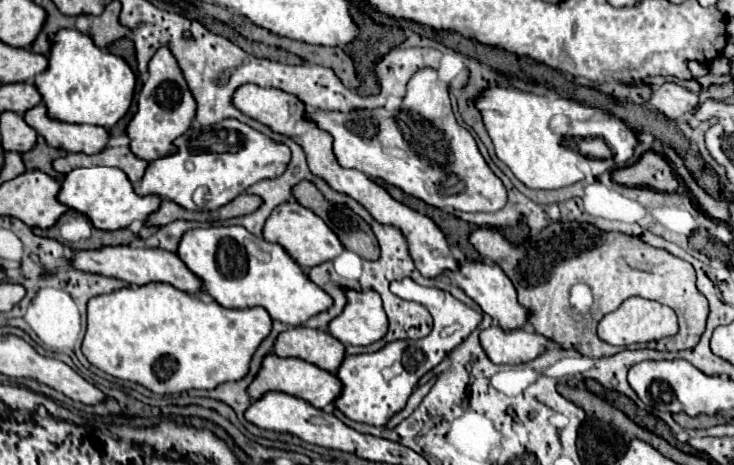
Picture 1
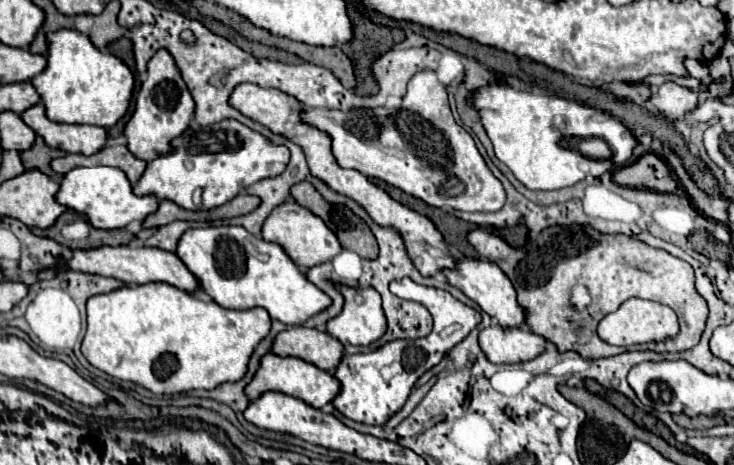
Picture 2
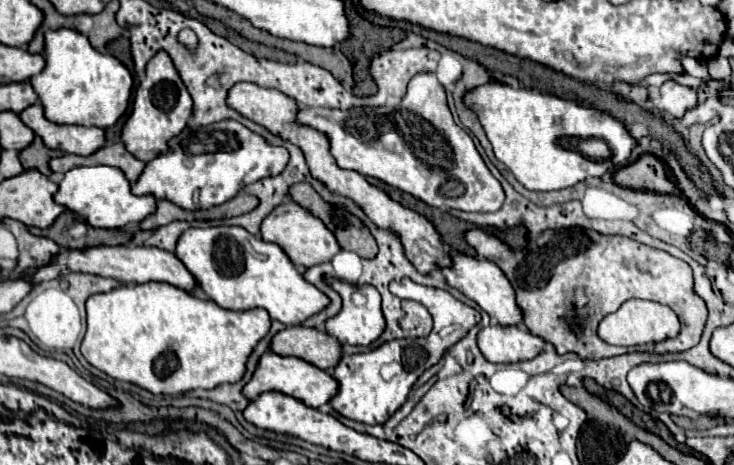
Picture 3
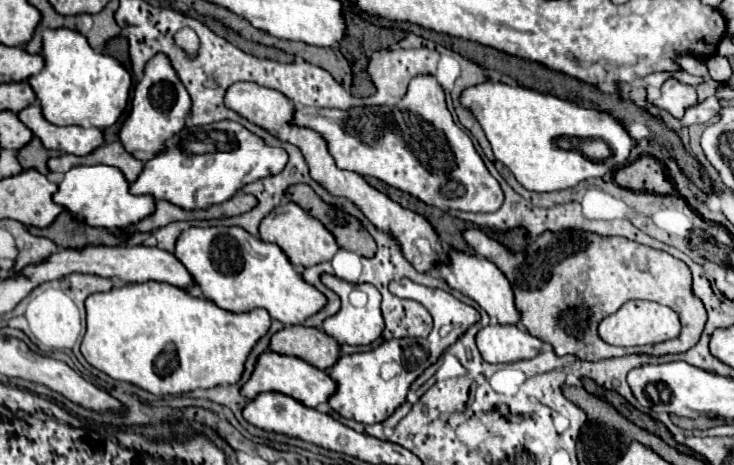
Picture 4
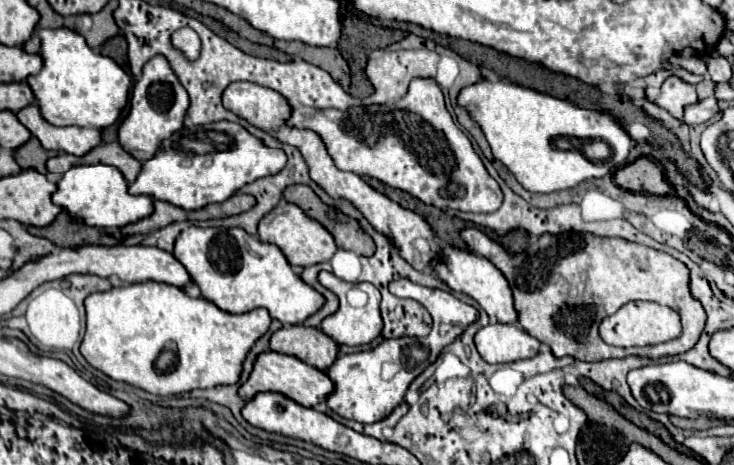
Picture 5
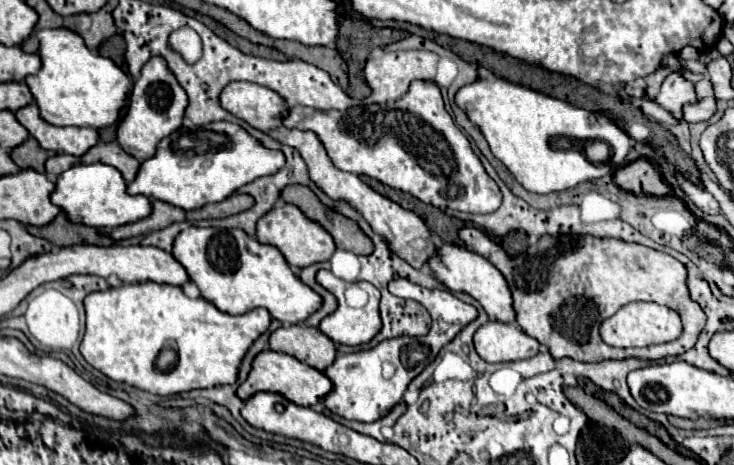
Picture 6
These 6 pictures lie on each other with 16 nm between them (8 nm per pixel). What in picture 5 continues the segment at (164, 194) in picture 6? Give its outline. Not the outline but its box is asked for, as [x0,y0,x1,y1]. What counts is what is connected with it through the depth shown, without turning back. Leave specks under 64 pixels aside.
[128,120,286,210]

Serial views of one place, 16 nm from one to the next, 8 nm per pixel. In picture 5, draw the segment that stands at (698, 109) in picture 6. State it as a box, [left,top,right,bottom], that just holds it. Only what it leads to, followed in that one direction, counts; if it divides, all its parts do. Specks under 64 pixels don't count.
[682,104,716,126]

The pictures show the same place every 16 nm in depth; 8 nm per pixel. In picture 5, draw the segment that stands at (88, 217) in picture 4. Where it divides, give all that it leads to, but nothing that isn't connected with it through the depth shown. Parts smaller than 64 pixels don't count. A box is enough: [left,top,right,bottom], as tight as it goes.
[52,164,154,228]

